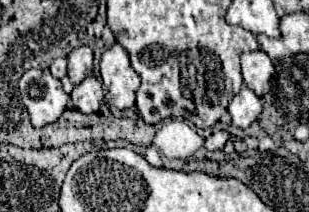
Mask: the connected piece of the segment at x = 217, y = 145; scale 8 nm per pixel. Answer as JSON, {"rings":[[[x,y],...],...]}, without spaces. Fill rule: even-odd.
{"rings":[[[217,130],[217,132],[213,132],[211,136],[205,138],[205,148],[207,148],[207,150],[221,150],[227,140],[229,140],[229,132]]]}

